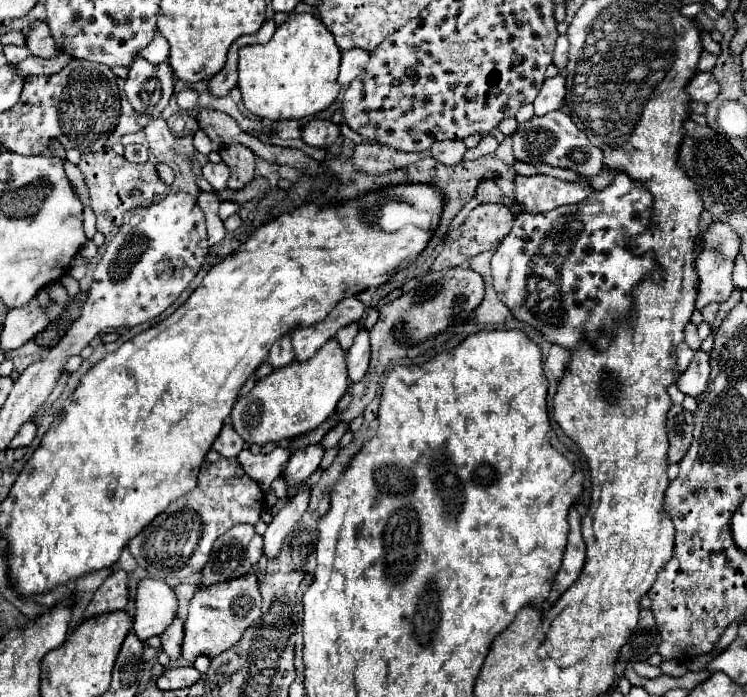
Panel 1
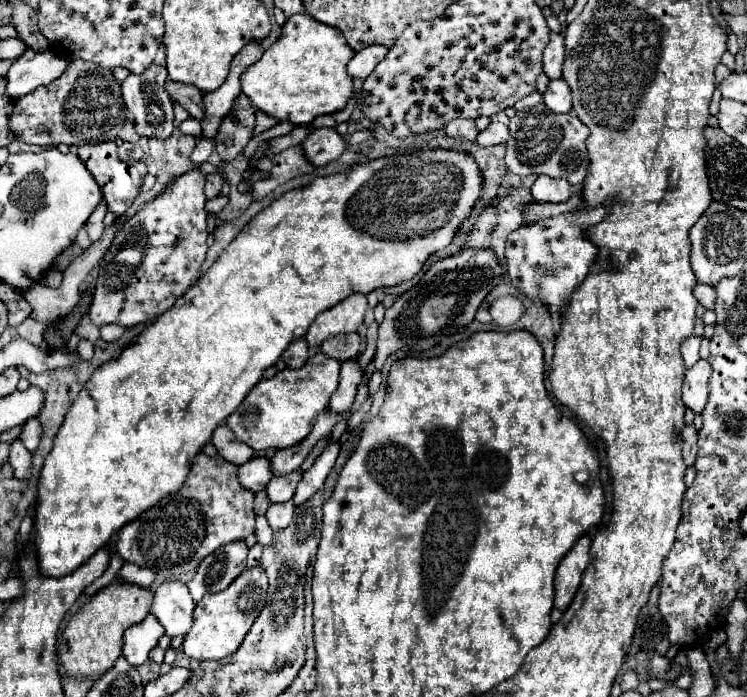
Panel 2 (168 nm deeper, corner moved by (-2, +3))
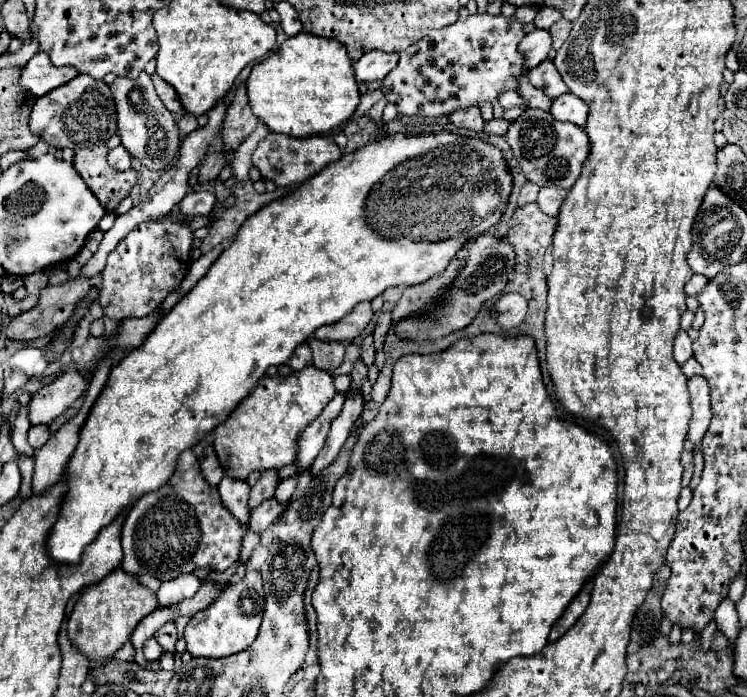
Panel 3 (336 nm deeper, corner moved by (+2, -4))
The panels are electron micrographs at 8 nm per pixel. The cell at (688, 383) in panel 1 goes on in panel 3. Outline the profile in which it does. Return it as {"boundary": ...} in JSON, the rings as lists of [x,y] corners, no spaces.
{"boundary":[[[691,377],[687,387],[689,387],[689,403],[691,403],[691,409],[693,409],[687,439],[691,443],[701,443],[703,435],[707,433],[709,421],[711,421],[709,387],[707,387],[707,381],[703,377]]]}

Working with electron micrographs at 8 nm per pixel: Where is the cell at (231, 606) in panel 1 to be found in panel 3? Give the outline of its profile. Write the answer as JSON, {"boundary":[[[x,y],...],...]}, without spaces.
{"boundary":[[[247,565],[247,575],[239,583],[227,585],[223,589],[223,595],[219,595],[219,599],[211,603],[211,607],[191,617],[191,621],[185,627],[187,651],[193,657],[219,659],[247,649],[259,633],[261,619],[263,619],[263,603],[265,603],[265,593],[263,593],[261,573]]]}

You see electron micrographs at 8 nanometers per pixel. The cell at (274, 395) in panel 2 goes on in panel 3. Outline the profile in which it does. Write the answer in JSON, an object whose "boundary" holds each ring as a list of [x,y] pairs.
{"boundary":[[[307,365],[287,377],[261,377],[255,389],[235,407],[235,413],[215,427],[213,449],[225,477],[245,481],[251,471],[263,473],[267,469],[283,469],[293,463],[301,433],[319,417],[333,395],[333,377],[315,365]]]}

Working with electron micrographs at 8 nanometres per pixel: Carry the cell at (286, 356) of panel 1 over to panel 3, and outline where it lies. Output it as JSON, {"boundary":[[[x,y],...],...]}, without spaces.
{"boundary":[[[301,343],[301,345],[295,349],[295,353],[291,355],[289,365],[291,365],[291,369],[293,369],[293,371],[299,371],[299,369],[303,369],[303,367],[311,365],[311,363],[313,363],[311,347],[309,347],[309,343]]]}

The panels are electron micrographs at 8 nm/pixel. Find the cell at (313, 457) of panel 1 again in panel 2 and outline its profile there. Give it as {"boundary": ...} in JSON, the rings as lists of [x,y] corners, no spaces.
{"boundary":[[[295,470],[287,476],[273,476],[271,482],[267,484],[267,494],[269,494],[269,500],[271,502],[287,502],[291,500],[299,480],[303,478],[303,472],[301,470]]]}

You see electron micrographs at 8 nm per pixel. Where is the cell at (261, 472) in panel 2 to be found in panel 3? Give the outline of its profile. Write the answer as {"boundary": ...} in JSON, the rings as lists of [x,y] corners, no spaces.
{"boundary":[[[223,477],[217,489],[219,489],[219,497],[223,499],[223,507],[227,507],[227,511],[231,511],[235,519],[239,519],[241,523],[247,523],[249,521],[247,501],[249,501],[249,491],[251,491],[249,485],[245,481]]]}

